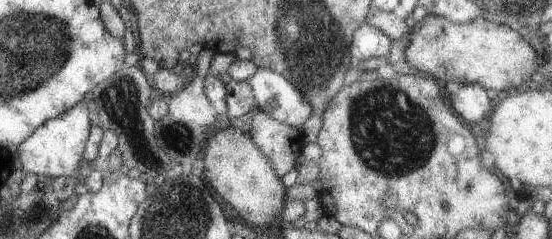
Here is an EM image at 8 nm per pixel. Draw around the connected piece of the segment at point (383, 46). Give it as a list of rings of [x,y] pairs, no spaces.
[[[364,23],[354,30],[353,36],[350,38],[350,56],[354,56],[355,60],[359,61],[374,56],[388,55],[390,44],[392,44],[392,40],[388,36]]]

